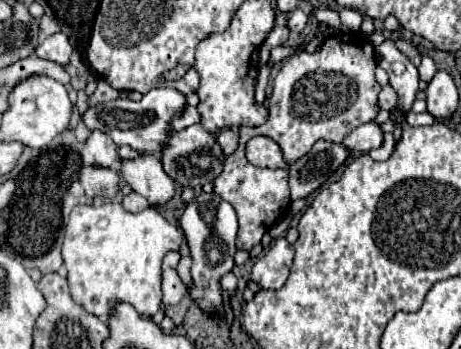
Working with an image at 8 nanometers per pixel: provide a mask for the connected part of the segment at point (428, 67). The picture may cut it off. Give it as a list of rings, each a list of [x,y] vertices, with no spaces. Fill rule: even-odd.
[[[423,55],[423,61],[421,61],[421,65],[419,65],[419,75],[421,75],[421,81],[429,83],[429,79],[433,79],[433,75],[435,75],[435,73],[437,73],[435,63],[433,63],[427,55]]]

